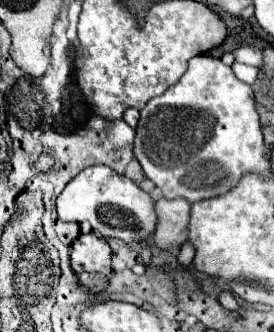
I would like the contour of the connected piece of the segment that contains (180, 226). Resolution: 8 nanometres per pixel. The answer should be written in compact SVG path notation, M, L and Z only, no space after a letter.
M158 199L156 201L156 245L162 249L172 249L174 245L182 245L188 239L188 221L190 207L186 199Z

